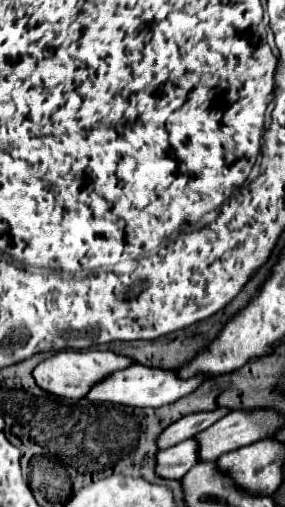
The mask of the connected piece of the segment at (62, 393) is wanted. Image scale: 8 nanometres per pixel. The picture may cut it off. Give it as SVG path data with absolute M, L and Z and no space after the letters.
M64 349L60 353L54 353L50 355L48 359L44 359L42 363L36 365L32 377L36 381L36 385L40 385L40 389L44 389L46 393L52 393L56 397L68 397L68 399L80 399L84 397L90 387L98 381L102 381L106 375L118 371L118 369L124 369L132 365L132 361L128 357L120 357L112 351L99 351L99 350L73 350Z

